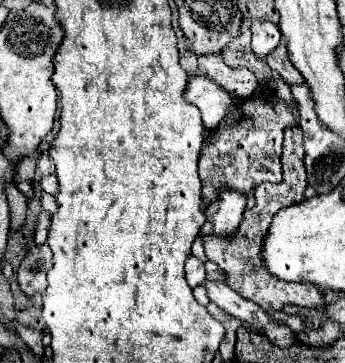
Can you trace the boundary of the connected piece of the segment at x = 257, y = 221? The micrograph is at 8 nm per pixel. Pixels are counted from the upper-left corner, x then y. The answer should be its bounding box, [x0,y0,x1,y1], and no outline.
[199,126,325,310]

